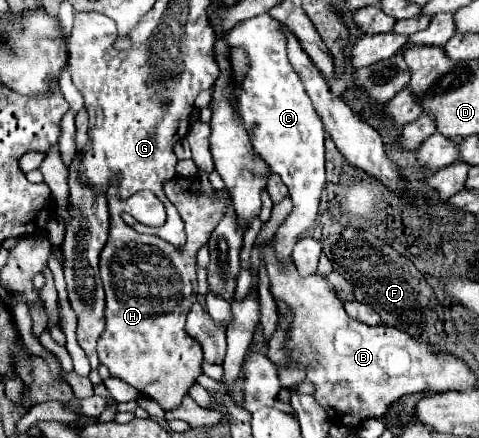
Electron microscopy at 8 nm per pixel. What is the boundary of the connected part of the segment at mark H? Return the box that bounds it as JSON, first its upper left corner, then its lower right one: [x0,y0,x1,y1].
[97,178,225,412]

